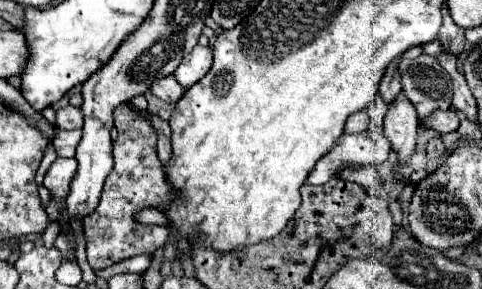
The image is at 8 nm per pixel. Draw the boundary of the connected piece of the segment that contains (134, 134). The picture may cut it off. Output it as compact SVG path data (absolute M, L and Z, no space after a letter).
M120 104L114 110L114 124L118 128L118 140L114 142L114 168L104 182L104 192L102 192L96 212L84 218L84 232L86 232L86 240L88 240L88 264L96 272L112 266L116 262L122 262L126 258L138 256L138 254L154 254L158 248L162 248L166 244L166 238L168 238L166 226L144 226L144 224L134 222L134 212L138 212L140 208L152 206L152 208L160 210L170 204L170 184L166 182L164 168L156 154L156 132L150 126L150 122L140 118L128 104Z

